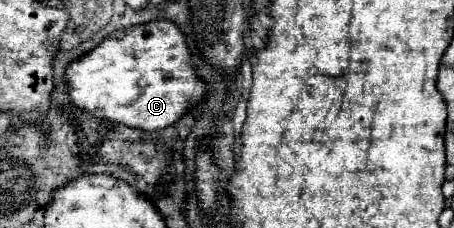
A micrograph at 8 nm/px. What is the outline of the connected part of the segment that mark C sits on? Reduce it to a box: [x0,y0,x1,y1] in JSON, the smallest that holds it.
[65,18,205,132]

